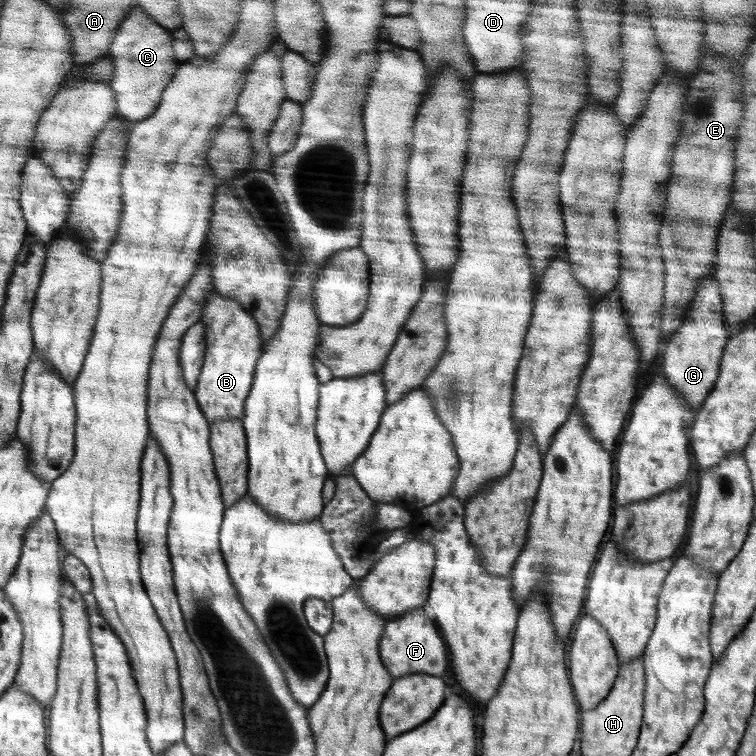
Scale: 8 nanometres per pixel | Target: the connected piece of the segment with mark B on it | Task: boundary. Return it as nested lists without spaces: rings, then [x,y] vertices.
[[[218,291],[210,293],[201,321],[208,330],[208,356],[196,396],[212,424],[234,418],[242,420],[244,405],[254,384],[256,365],[263,352],[260,328],[252,314],[246,312],[236,299],[230,299]]]

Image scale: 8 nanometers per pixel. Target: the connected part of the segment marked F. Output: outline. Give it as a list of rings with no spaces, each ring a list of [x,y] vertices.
[[[425,607],[412,609],[388,621],[388,638],[384,638],[384,662],[392,666],[392,674],[398,677],[416,673],[446,675],[448,648],[440,638],[434,615]]]

